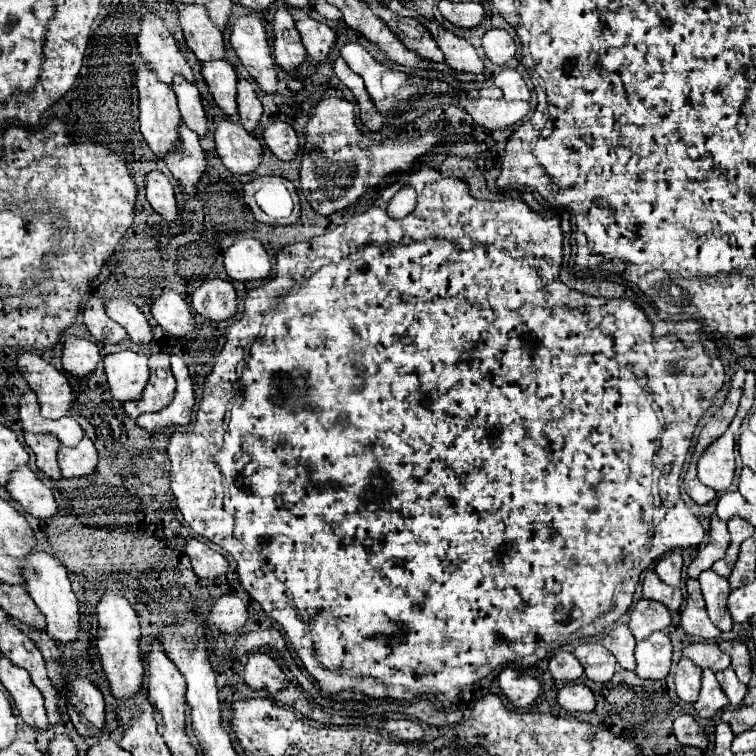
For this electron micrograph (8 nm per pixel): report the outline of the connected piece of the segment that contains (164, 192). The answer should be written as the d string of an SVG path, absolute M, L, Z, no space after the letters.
M150 172L146 176L146 198L150 206L166 220L174 222L178 216L178 204L170 180L162 172Z

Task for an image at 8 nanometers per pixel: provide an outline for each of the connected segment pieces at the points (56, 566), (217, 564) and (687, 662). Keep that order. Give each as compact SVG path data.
M38 550L28 556L28 564L24 568L24 578L26 578L26 590L28 590L30 598L36 602L38 610L46 616L48 636L62 644L76 642L78 632L80 632L80 610L78 610L78 598L70 586L66 568L58 560L54 560L50 554Z
M194 538L188 540L186 552L190 556L192 568L198 578L218 578L228 572L228 560L220 552L212 550L210 546L206 546Z
M682 656L682 660L676 666L676 672L674 672L676 694L684 702L694 704L698 700L698 692L700 692L700 678L702 678L702 670L690 658Z

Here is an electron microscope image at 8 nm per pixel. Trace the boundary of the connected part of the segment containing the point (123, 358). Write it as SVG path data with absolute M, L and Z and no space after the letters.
M132 350L108 354L104 368L110 384L110 392L118 402L140 400L144 386L148 384L148 356Z

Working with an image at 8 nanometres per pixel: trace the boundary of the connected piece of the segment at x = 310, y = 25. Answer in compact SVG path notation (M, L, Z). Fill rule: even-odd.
M306 18L306 20L296 22L296 28L302 36L302 44L306 46L310 58L316 62L326 62L332 52L334 42L336 42L334 30L314 18Z

